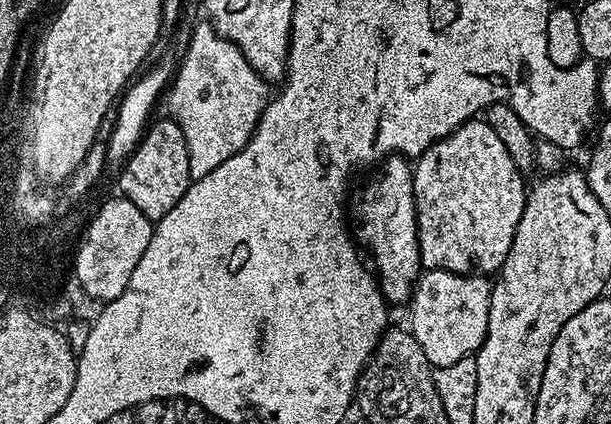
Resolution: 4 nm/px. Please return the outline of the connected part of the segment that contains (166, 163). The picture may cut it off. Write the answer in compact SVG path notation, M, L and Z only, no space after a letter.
M162 117L157 124L150 126L134 149L132 155L125 160L120 168L120 194L139 209L139 213L148 219L159 220L187 193L191 182L189 177L189 162L187 161L187 141L183 137L183 129L168 117Z

